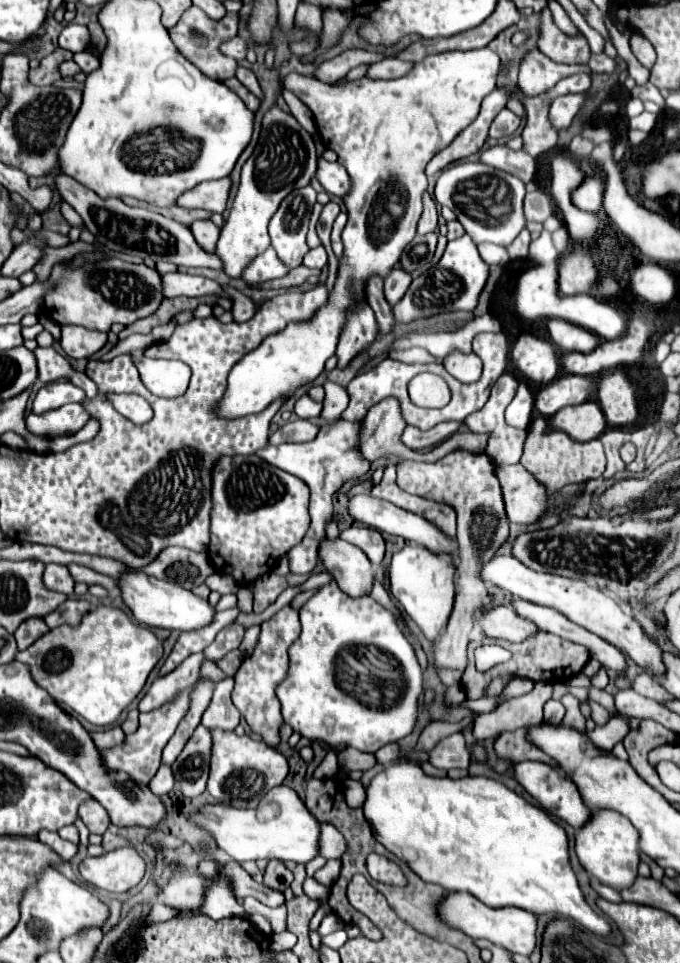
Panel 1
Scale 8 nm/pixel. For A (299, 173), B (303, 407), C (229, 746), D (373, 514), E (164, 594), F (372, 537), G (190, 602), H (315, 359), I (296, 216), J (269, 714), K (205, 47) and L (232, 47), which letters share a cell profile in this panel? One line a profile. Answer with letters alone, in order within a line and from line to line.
A
B
C
D
E G
F
H
I
J
K
L

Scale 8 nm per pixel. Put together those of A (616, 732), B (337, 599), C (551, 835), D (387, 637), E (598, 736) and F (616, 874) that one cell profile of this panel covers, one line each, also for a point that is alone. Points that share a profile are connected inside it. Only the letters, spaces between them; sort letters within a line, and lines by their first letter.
A E
B D
C
F

